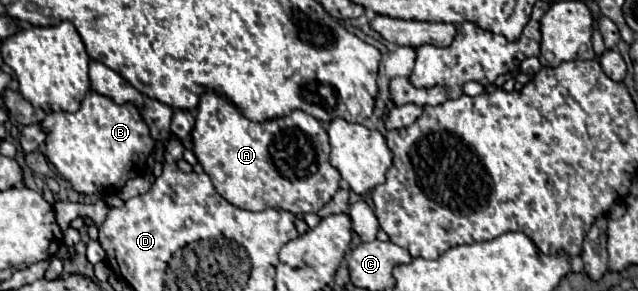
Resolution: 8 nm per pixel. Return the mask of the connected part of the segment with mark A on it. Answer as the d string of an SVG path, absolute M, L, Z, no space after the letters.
M206 92L198 104L192 140L194 154L216 192L244 210L274 208L296 216L318 212L340 188L340 172L328 160L328 134L316 118L302 110L268 122L252 122L226 98Z

